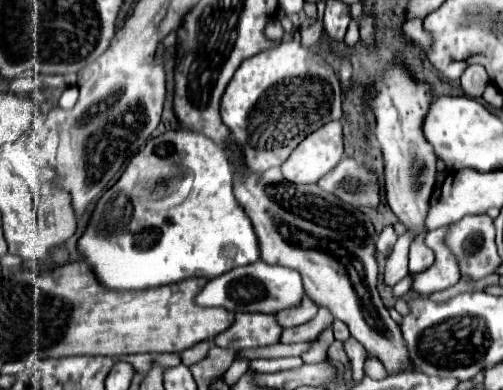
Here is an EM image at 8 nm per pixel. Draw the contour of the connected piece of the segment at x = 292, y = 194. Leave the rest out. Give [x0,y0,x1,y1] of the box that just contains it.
[234,169,410,373]

